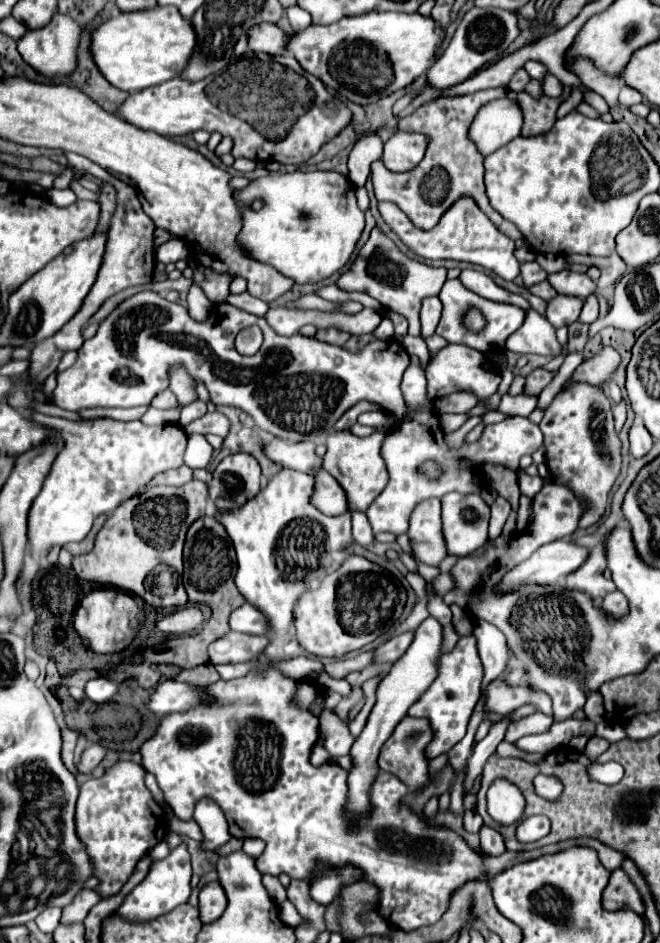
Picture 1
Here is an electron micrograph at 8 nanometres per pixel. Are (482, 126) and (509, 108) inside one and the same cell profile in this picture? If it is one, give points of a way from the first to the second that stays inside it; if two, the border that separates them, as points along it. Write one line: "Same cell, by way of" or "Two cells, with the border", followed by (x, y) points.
Same cell, by way of (495, 120)

